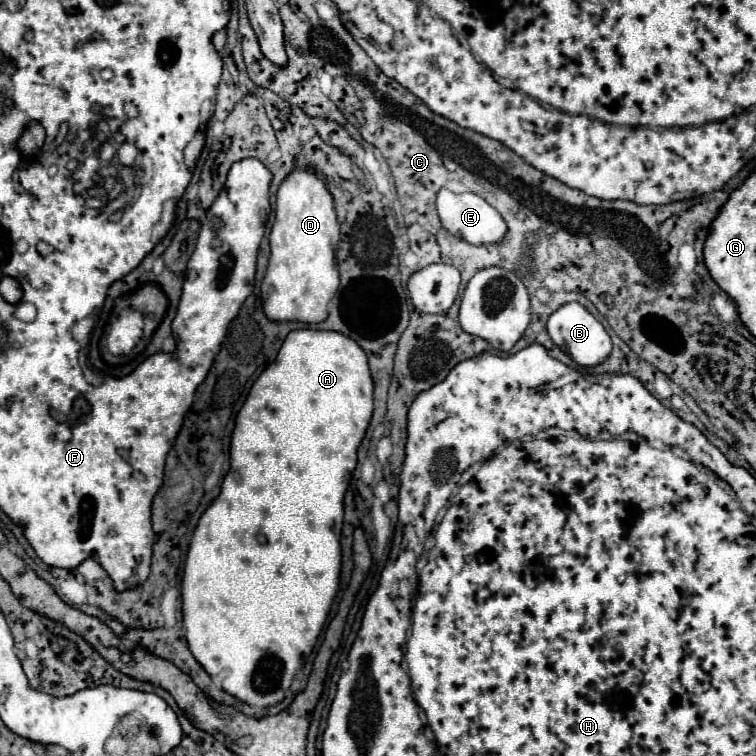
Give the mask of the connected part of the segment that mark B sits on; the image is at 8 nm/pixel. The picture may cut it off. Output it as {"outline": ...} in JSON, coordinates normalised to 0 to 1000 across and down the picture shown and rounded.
{"outline":[[[750,399],[750,402],[739,405],[724,423],[724,439],[726,439],[729,450],[742,463],[747,463],[766,484],[787,484],[787,481],[792,481],[798,474],[803,474],[808,468],[808,447],[806,447],[803,437],[766,399]]]}

